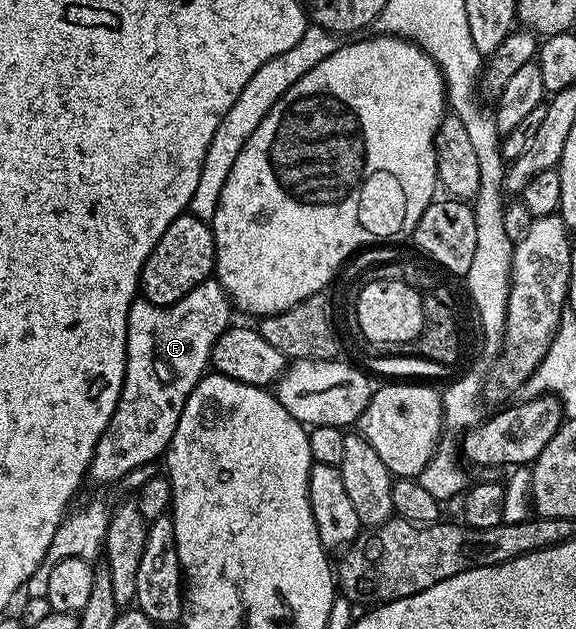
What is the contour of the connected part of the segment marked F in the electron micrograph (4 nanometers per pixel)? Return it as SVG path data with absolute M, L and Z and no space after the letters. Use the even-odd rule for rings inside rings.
M216 279L211 280L205 287L188 291L184 299L171 305L157 305L141 295L135 297L128 311L126 378L116 411L104 435L100 435L100 443L96 443L96 451L90 460L88 477L91 482L99 481L102 485L110 485L113 481L121 482L134 468L157 462L165 454L176 431L176 423L180 423L180 411L184 411L186 397L207 372L210 352L216 339L220 339L224 330L231 328L230 309L232 310L230 297Z

